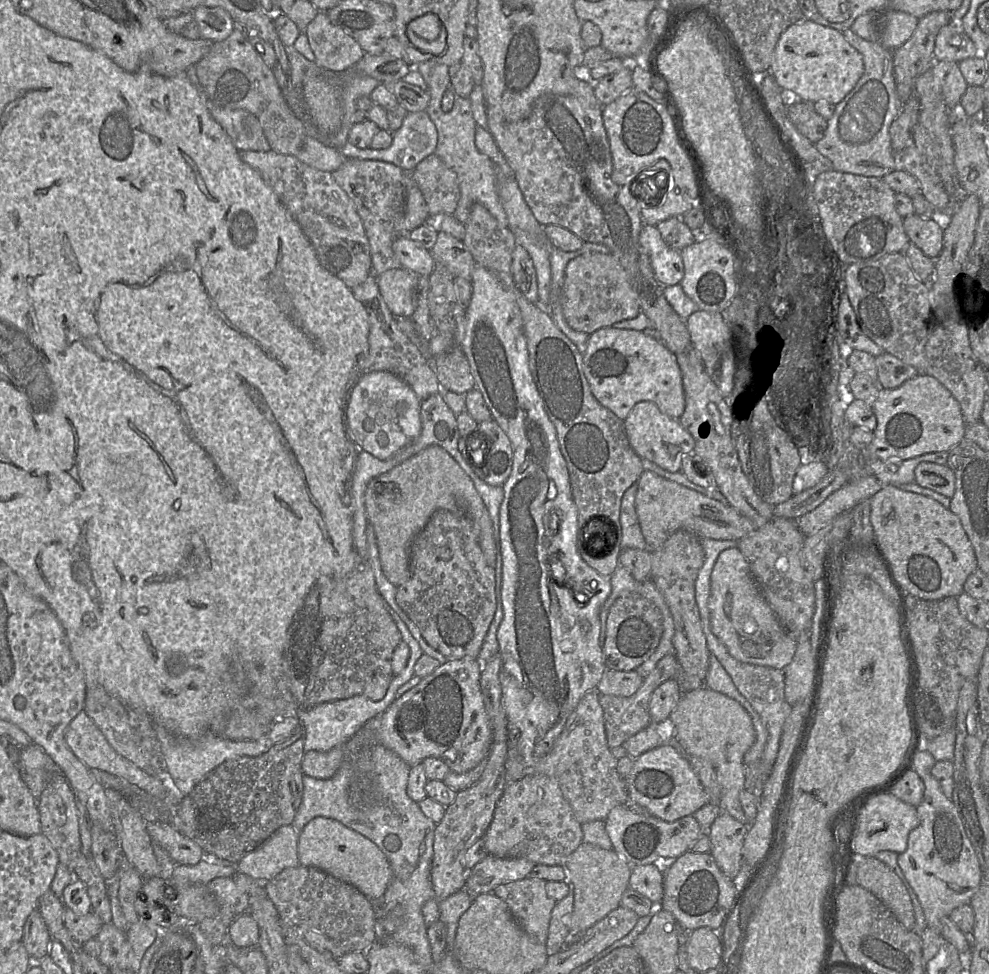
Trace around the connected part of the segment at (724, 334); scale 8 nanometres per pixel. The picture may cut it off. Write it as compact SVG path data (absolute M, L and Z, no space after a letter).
M699 309L686 319L686 325L708 375L721 394L725 398L731 398L736 369L736 356L731 327L726 323L721 312L707 312Z

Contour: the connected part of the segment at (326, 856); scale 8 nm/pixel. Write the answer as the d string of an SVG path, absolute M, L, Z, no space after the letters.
M316 817L299 834L298 857L301 865L321 869L356 887L372 902L380 900L393 871L385 854L368 838L328 817Z

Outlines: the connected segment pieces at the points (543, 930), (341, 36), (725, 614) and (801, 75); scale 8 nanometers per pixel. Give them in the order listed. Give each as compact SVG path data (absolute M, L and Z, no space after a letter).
M524 878L496 886L492 893L501 898L522 927L533 939L546 944L551 914L556 901L546 892L546 881Z
M319 11L304 33L316 57L315 62L324 69L345 72L365 54L351 35L331 22L326 12Z
M736 547L722 551L715 562L710 578L708 606L712 632L736 660L780 670L793 660L797 640L782 627L762 595L748 561Z
M805 20L791 25L782 33L770 72L789 98L808 103L825 100L838 104L863 75L864 61L841 31Z

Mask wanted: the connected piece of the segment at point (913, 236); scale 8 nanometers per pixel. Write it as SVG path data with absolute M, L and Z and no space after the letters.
M912 214L903 218L903 228L910 243L921 249L926 256L934 260L939 256L943 247L943 220Z

